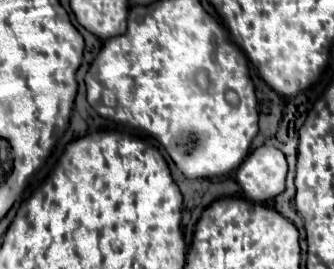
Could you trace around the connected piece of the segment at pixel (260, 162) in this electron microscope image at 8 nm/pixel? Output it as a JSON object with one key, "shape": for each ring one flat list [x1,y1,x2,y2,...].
{"shape":[[260,146,240,164,236,180,248,200,266,202,284,190,286,170,286,156,278,148]]}

